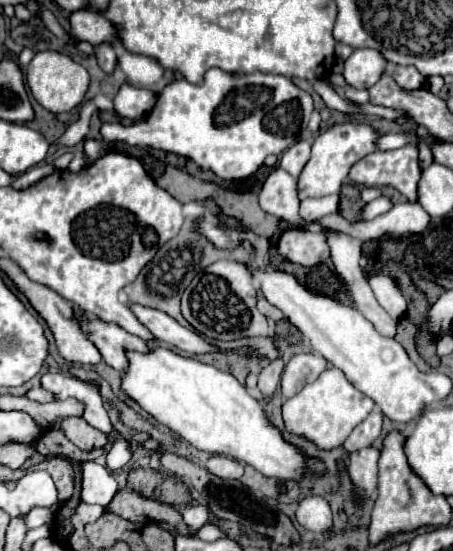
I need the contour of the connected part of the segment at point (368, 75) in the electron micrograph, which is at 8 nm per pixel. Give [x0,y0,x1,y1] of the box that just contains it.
[344,48,386,88]

